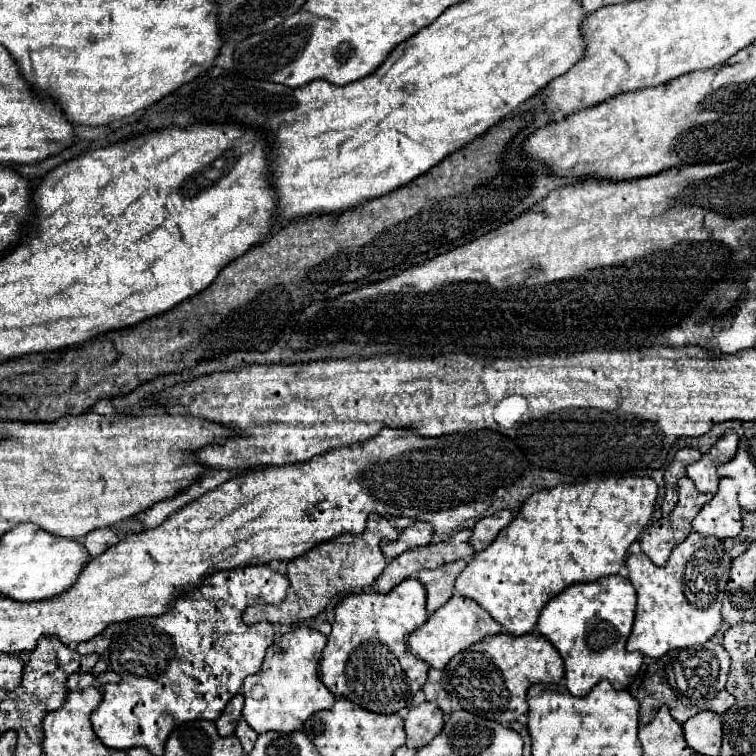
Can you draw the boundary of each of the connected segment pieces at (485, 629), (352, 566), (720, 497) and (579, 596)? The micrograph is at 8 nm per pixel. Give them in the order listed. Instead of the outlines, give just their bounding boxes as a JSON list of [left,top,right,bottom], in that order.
[[408,595,502,669],[244,513,398,625],[692,479,742,539],[538,575,642,697]]

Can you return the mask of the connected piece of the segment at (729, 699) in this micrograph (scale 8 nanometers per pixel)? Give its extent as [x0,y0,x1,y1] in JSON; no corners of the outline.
[710,689,736,713]

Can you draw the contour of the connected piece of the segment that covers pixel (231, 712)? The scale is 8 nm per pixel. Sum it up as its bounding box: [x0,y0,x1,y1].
[216,693,244,737]

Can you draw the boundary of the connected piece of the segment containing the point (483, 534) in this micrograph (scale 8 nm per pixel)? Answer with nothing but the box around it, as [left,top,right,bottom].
[470,509,514,551]

